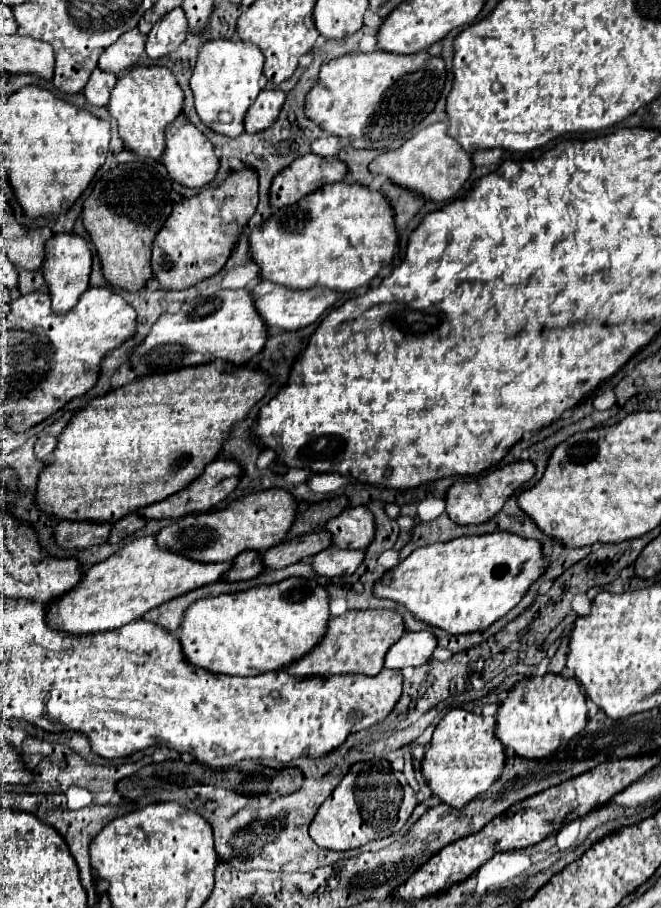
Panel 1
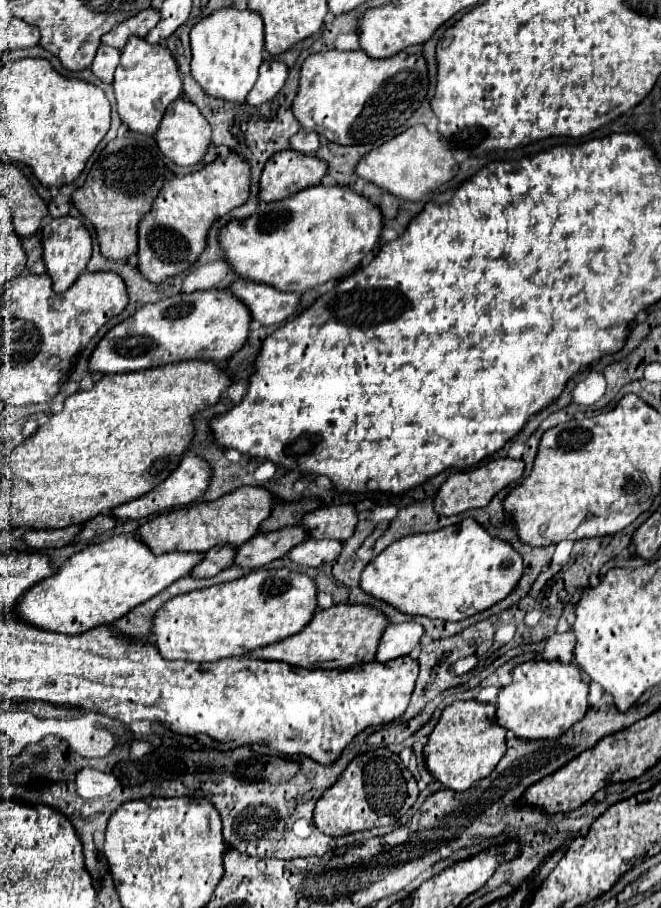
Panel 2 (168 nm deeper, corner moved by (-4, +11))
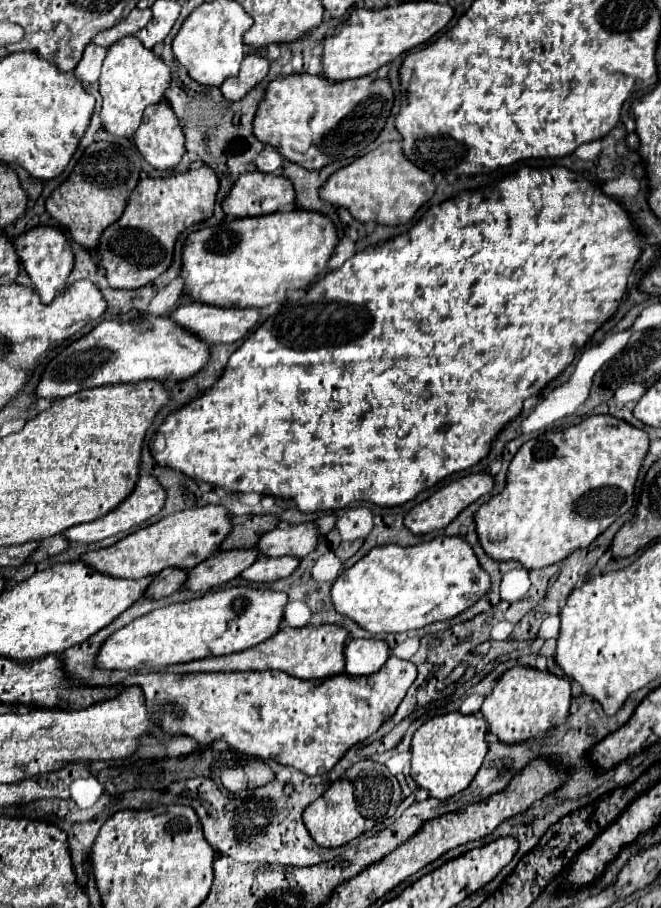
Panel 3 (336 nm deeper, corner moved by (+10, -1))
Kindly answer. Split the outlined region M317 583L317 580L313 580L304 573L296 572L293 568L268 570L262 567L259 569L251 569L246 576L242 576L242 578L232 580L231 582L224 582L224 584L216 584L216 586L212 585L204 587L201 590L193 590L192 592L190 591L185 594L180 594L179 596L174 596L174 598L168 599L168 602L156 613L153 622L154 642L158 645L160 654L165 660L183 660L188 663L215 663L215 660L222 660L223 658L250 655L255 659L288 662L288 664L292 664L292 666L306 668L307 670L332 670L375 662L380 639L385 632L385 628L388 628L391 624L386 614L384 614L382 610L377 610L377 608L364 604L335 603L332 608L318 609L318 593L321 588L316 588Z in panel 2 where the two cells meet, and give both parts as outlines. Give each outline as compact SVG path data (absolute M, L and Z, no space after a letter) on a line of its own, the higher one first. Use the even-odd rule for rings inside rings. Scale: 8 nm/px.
M265 567L251 571L231 582L186 592L168 602L156 613L153 622L154 642L165 660L183 660L188 663L215 663L215 660L250 655L252 651L271 647L303 631L314 619L318 609L317 580L293 568L268 570Z
M335 603L332 608L317 610L303 631L271 647L252 651L255 659L288 662L307 670L332 670L376 661L376 653L385 628L391 624L382 610L364 604Z

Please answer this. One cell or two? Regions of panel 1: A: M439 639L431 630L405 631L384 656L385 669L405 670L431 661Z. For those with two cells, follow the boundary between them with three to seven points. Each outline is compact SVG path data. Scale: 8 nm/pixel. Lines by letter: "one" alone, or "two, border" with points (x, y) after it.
A: one

